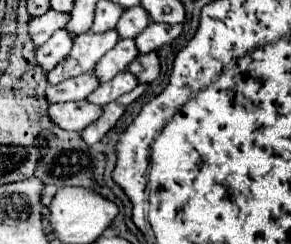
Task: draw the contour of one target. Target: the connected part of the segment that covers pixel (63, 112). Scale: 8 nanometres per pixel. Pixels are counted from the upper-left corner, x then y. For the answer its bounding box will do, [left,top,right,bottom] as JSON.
[48,100,102,132]

